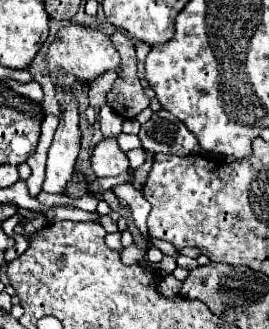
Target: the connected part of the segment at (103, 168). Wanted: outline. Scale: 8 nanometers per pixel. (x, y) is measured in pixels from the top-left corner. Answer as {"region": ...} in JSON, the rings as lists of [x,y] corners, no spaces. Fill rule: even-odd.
{"region":[[[104,138],[94,148],[92,170],[96,176],[120,176],[130,170],[130,162],[114,138]]]}

